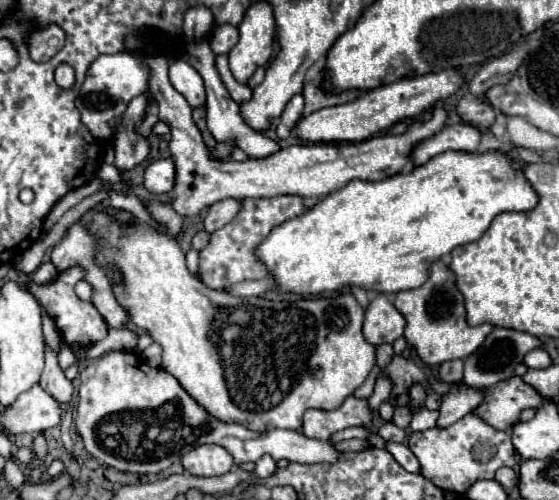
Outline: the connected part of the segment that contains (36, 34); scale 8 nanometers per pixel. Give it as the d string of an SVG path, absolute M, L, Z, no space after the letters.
M56 24L42 30L34 30L28 38L30 58L34 62L48 62L64 46L64 38L66 38L64 30Z

